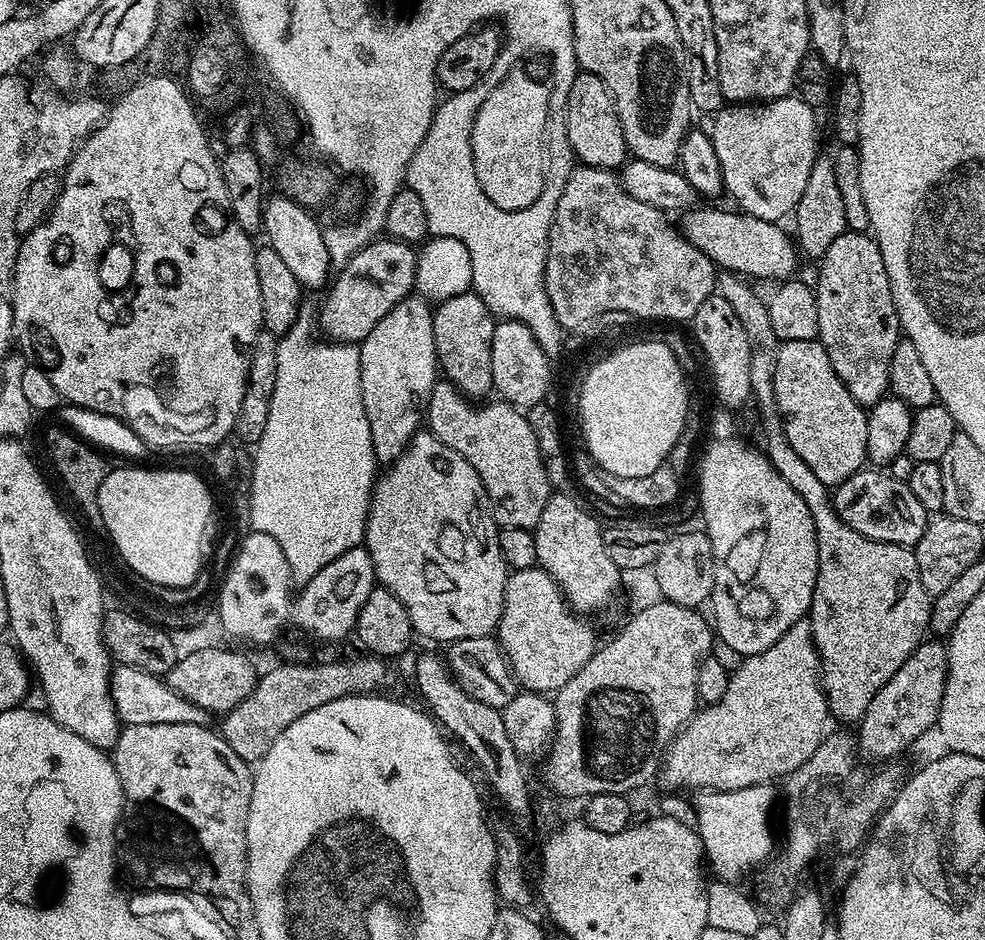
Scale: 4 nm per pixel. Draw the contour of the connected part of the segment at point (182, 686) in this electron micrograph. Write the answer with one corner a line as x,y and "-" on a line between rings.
200,648
197,652
185,651
166,679
173,690
194,702
194,706
202,706
209,714
227,714
254,690
258,671
240,652
231,652
228,648

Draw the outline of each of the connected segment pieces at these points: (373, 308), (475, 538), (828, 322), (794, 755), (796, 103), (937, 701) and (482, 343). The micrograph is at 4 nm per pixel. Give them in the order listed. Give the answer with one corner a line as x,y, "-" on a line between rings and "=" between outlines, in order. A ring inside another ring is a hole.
391,238
371,240
367,246
357,250
342,265
340,274
337,278
335,275
327,289
329,292
320,306
320,320
318,316
319,331
324,331
323,335
337,344
359,345
366,334
370,334
370,330
374,330
374,326
382,322
390,310
394,310
394,306
413,295
416,286
416,254
417,249
413,245
=
421,430
412,435
412,441
409,442
408,448
403,454
379,473
372,490
372,501
368,507
363,547
367,548
370,558
374,562
377,585
390,590
398,598
398,602
402,602
402,606
406,606
406,614
410,614
413,633
417,637
425,636
428,640
451,642
462,638
491,636
500,624
500,615
504,609
504,591
510,569
502,558
502,550
498,546
499,537
498,525
492,519
492,510
488,506
488,495
474,466
470,466
470,462
466,462
466,458
462,458
462,454
458,454
458,450
450,450
450,446
446,446
446,442
438,442
438,438
433,432
=
844,231
818,264
818,286
814,289
818,302
818,339
830,357
831,365
851,397
865,408
883,400
889,391
889,364
894,348
902,338
900,319
890,290
889,275
875,239
863,232
=
805,618
794,622
794,626
790,626
790,630
786,630
786,634
782,634
782,638
778,638
778,642
774,642
774,646
770,646
753,656
745,656
742,666
738,666
738,670
734,670
729,675
726,694
719,702
701,707
696,715
680,729
680,733
672,739
667,752
662,757
658,773
659,779
664,779
664,784
668,787
666,788
668,790
692,788
691,790
711,790
714,792
742,790
746,786
776,782
776,779
779,781
781,778
788,777
794,770
798,770
798,766
802,766
802,762
806,762
810,758
810,754
814,754
814,750
818,750
818,746
830,731
828,720
830,721
830,713
828,710
828,699
824,697
824,686
820,678
820,655
812,637
812,621
=
796,94
767,102
732,102
715,113
711,138
718,154
718,166
722,166
724,186
727,195
732,195
749,216
780,222
783,216
791,217
795,213
796,203
802,198
802,190
806,190
810,170
818,155
816,116
814,109
=
928,638
923,644
920,644
902,662
902,667
898,669
894,678
874,694
874,699
870,706
866,706
866,714
858,722
860,736
858,732
858,748
867,759
872,762
892,762
911,746
915,740
920,740
928,731
937,727
940,718
940,707
942,706
942,694
946,690
946,678
948,677
948,650
939,639
=
475,290
454,294
454,298
446,298
435,305
432,325
438,368
443,379
453,384
462,396
484,398
487,392
493,391
490,342
494,342
497,323
497,317
493,316

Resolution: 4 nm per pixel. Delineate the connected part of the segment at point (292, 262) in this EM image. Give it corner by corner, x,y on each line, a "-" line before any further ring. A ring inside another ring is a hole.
283,194
275,195
269,195
264,205
263,231
268,232
267,243
274,250
278,250
282,262
291,270
294,278
298,278
301,289
308,290
308,288
320,287
323,289
330,280
328,271
333,271
334,268
324,241
325,229
316,225
316,220
312,217
315,215
303,204

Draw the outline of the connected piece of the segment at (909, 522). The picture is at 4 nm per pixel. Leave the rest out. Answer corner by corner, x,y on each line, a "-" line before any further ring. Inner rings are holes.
861,470
835,485
832,505
836,508
838,518
846,522
858,534
878,542
900,544
912,548
922,538
930,519
929,512
914,498
910,486
898,478
889,476
887,471

